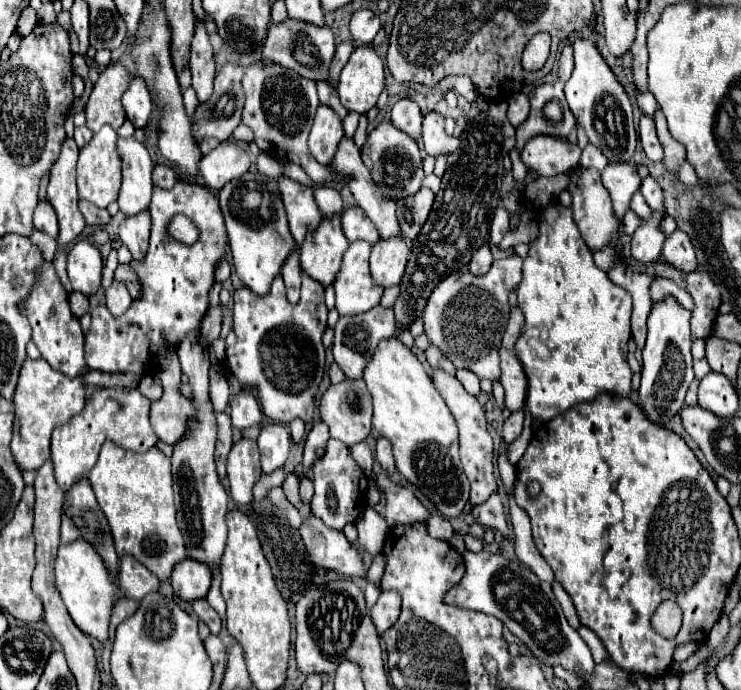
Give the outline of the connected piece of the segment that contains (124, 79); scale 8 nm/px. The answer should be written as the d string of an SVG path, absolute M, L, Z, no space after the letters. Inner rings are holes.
M110 63L100 71L100 77L92 87L92 93L84 109L88 129L92 129L94 133L100 131L100 127L104 125L110 125L112 129L120 129L120 125L126 119L120 99L122 93L128 89L130 79L132 75L120 63Z

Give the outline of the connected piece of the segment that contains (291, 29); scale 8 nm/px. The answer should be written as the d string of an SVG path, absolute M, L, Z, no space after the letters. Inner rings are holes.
M286 19L286 21L270 27L268 39L266 39L264 49L262 49L262 57L274 59L282 67L288 67L288 69L292 69L298 75L304 75L308 79L328 81L328 67L330 67L330 61L334 57L334 49L336 49L334 35L332 35L328 25L316 27L312 23L300 23L298 19Z

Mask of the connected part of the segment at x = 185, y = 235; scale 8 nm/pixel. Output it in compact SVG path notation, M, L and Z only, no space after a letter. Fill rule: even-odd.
M178 215L168 223L168 237L180 243L194 243L198 239L198 229L188 217Z

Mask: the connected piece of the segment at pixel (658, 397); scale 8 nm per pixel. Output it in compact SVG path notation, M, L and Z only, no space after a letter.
M668 295L652 305L648 319L648 339L642 351L642 383L640 383L640 407L648 415L650 421L658 425L666 425L670 417L674 417L684 405L684 395L688 385L694 379L692 371L692 335L690 335L690 311L678 305L678 301Z

